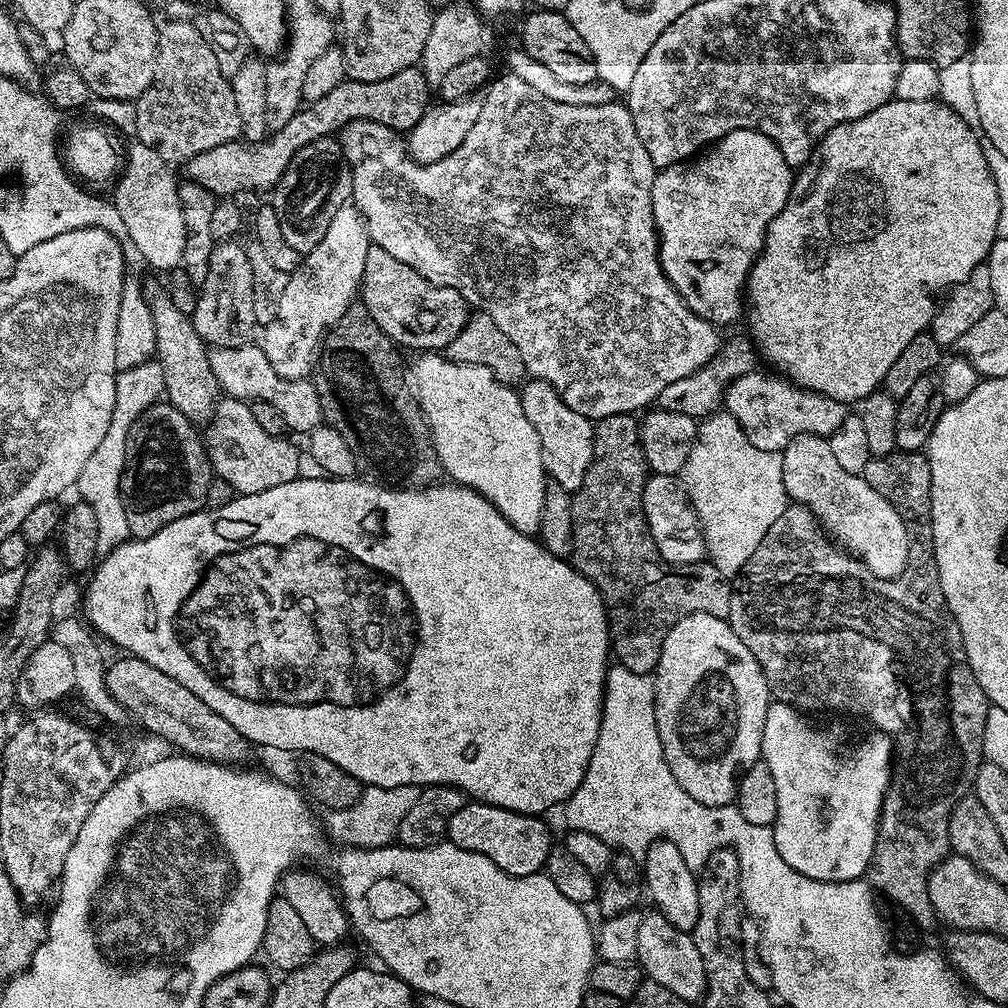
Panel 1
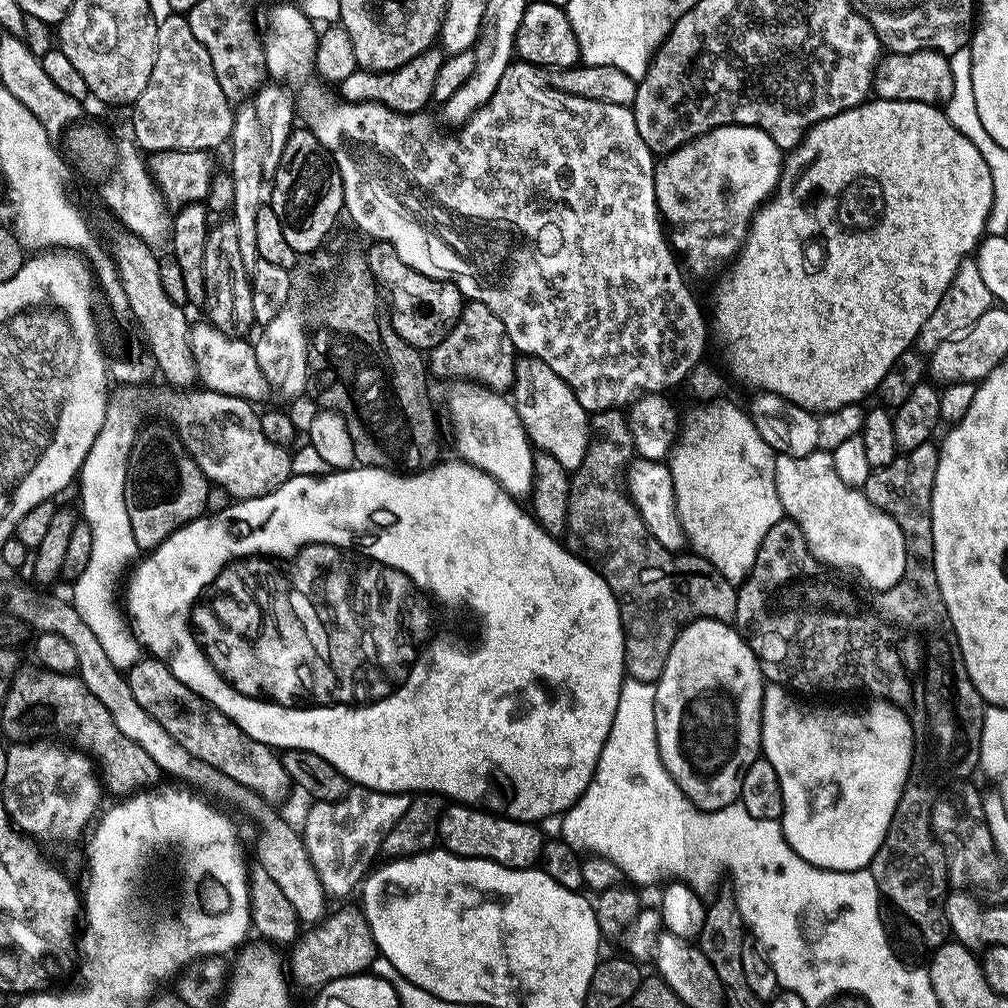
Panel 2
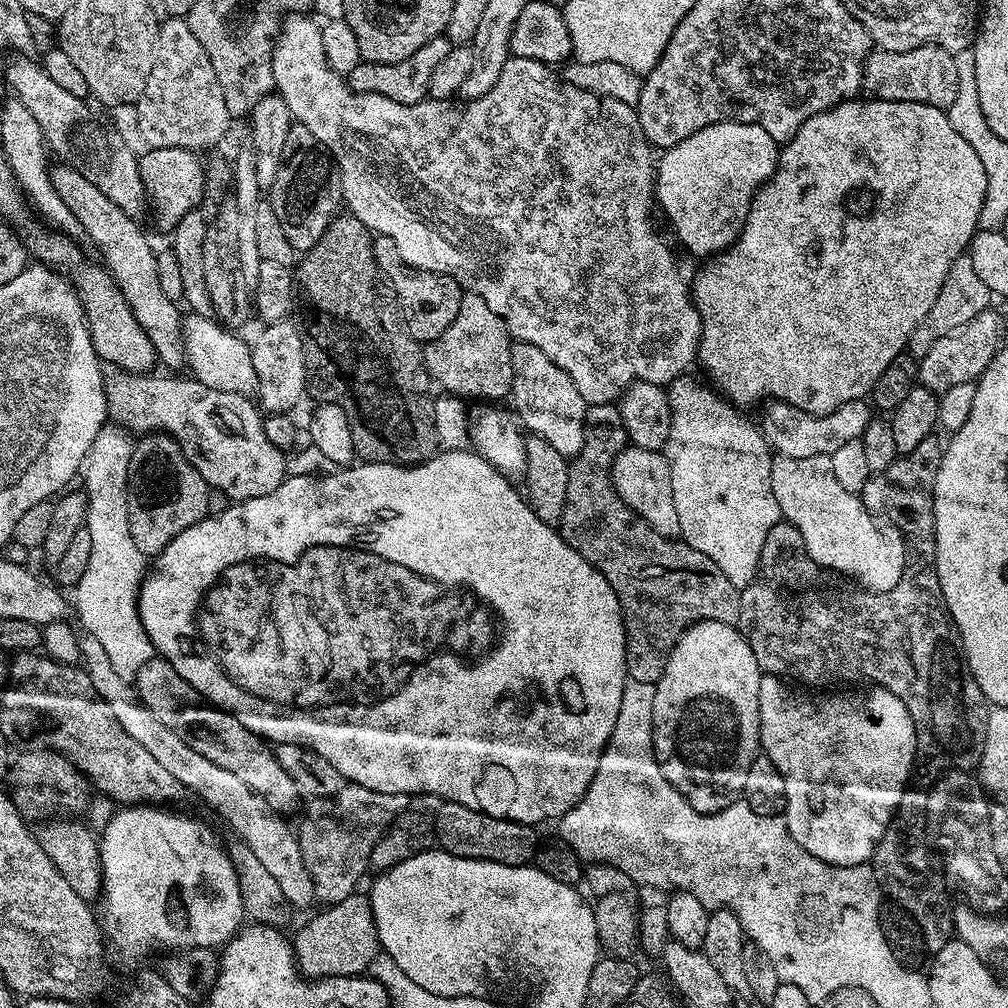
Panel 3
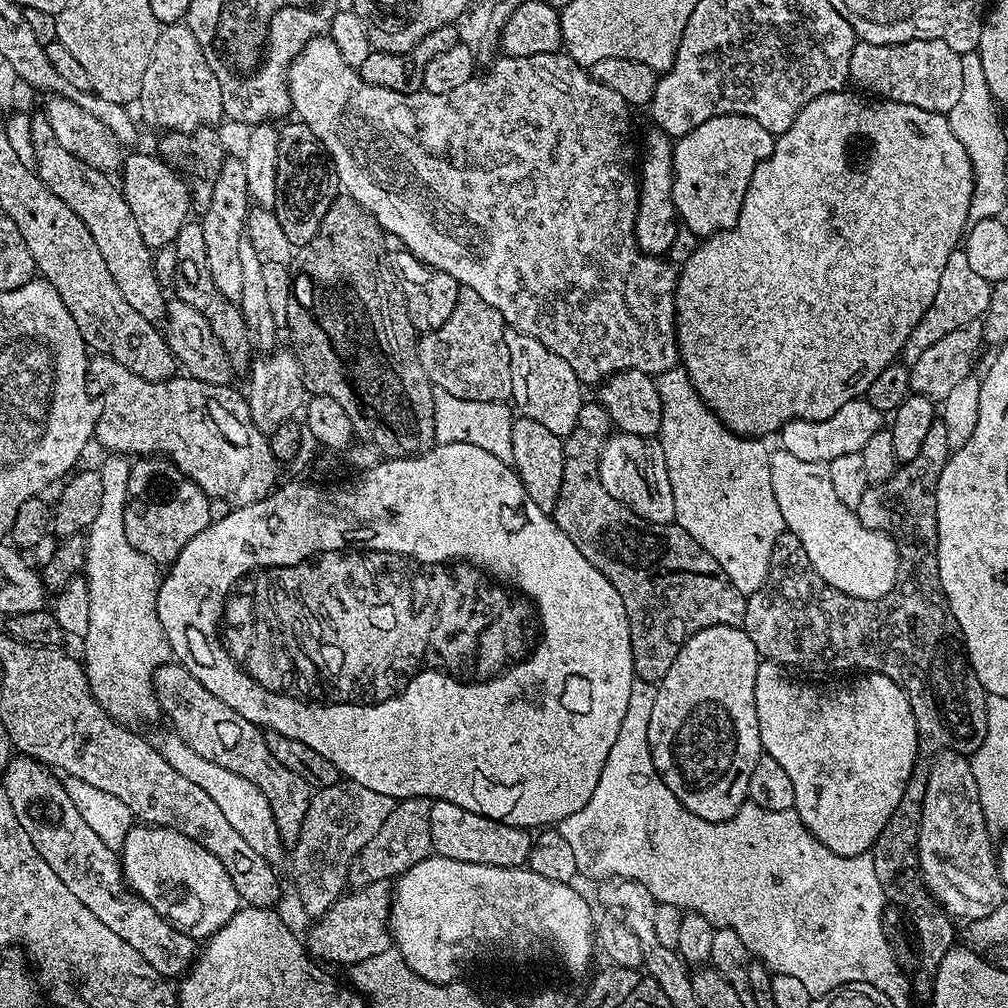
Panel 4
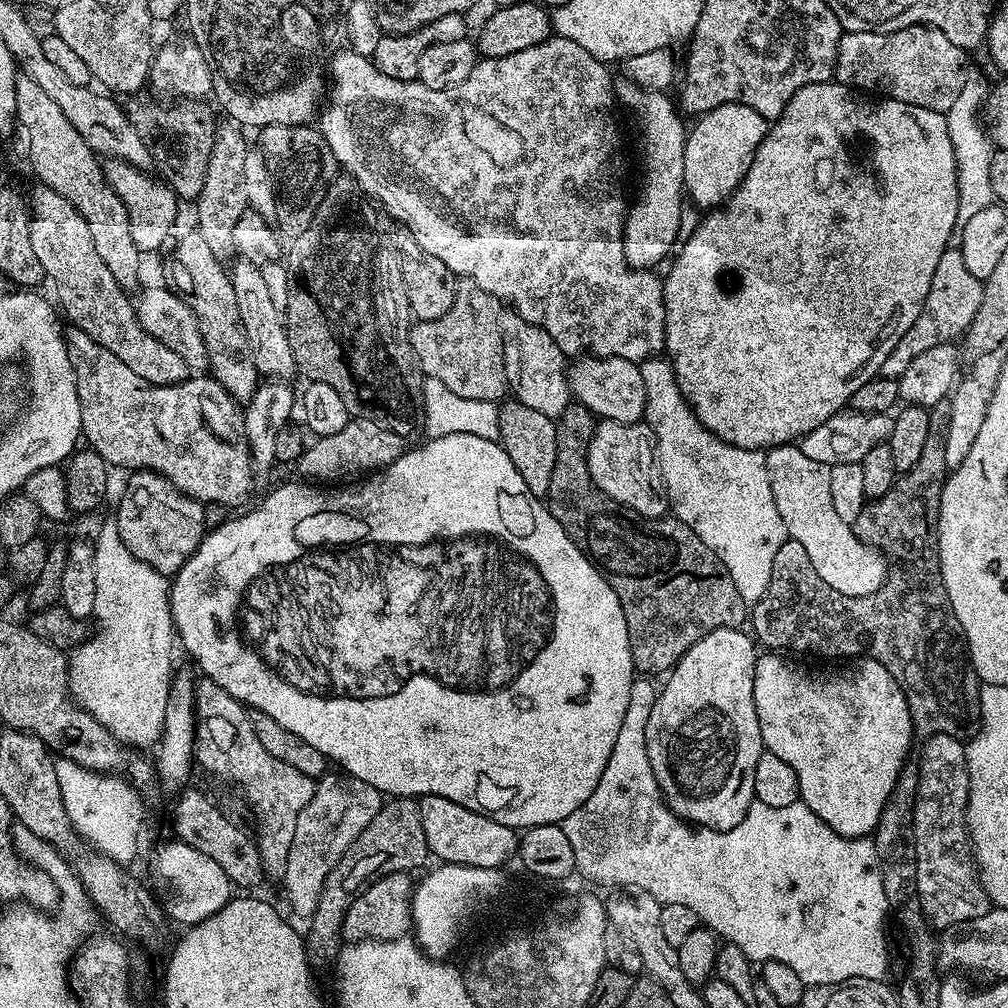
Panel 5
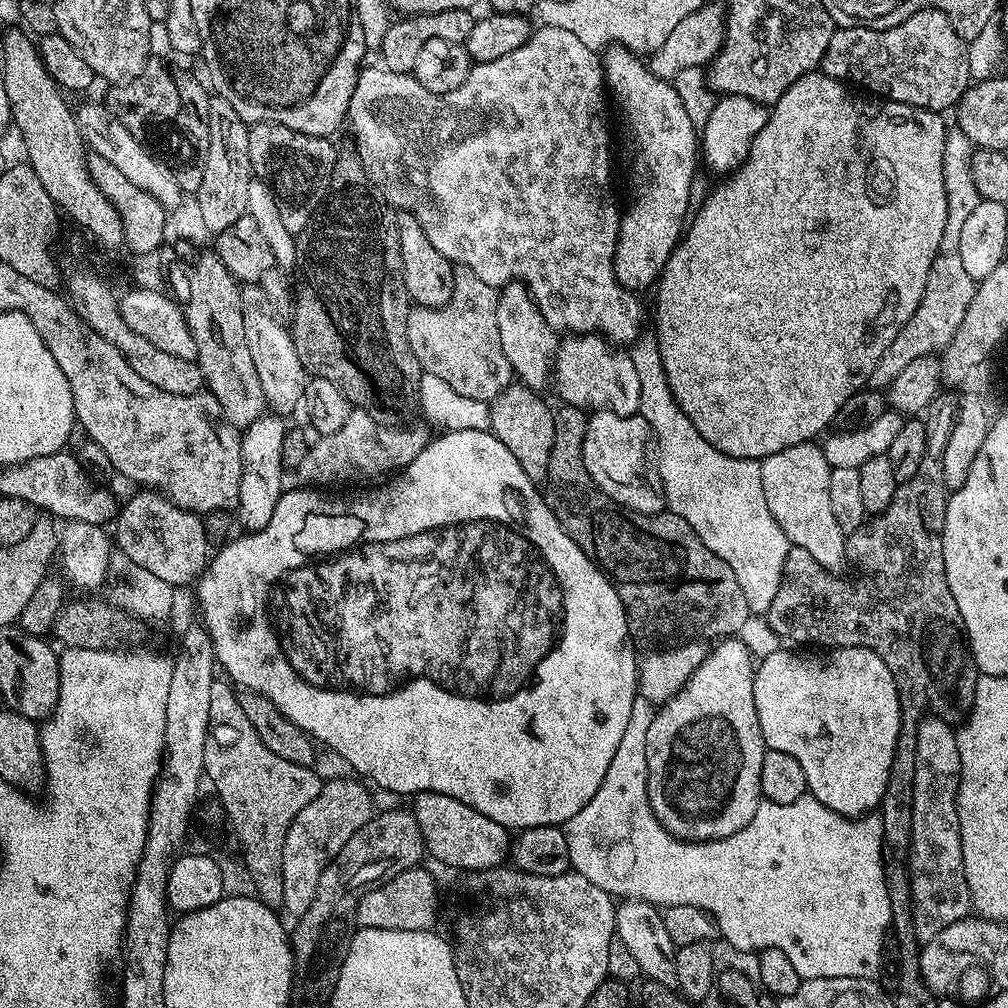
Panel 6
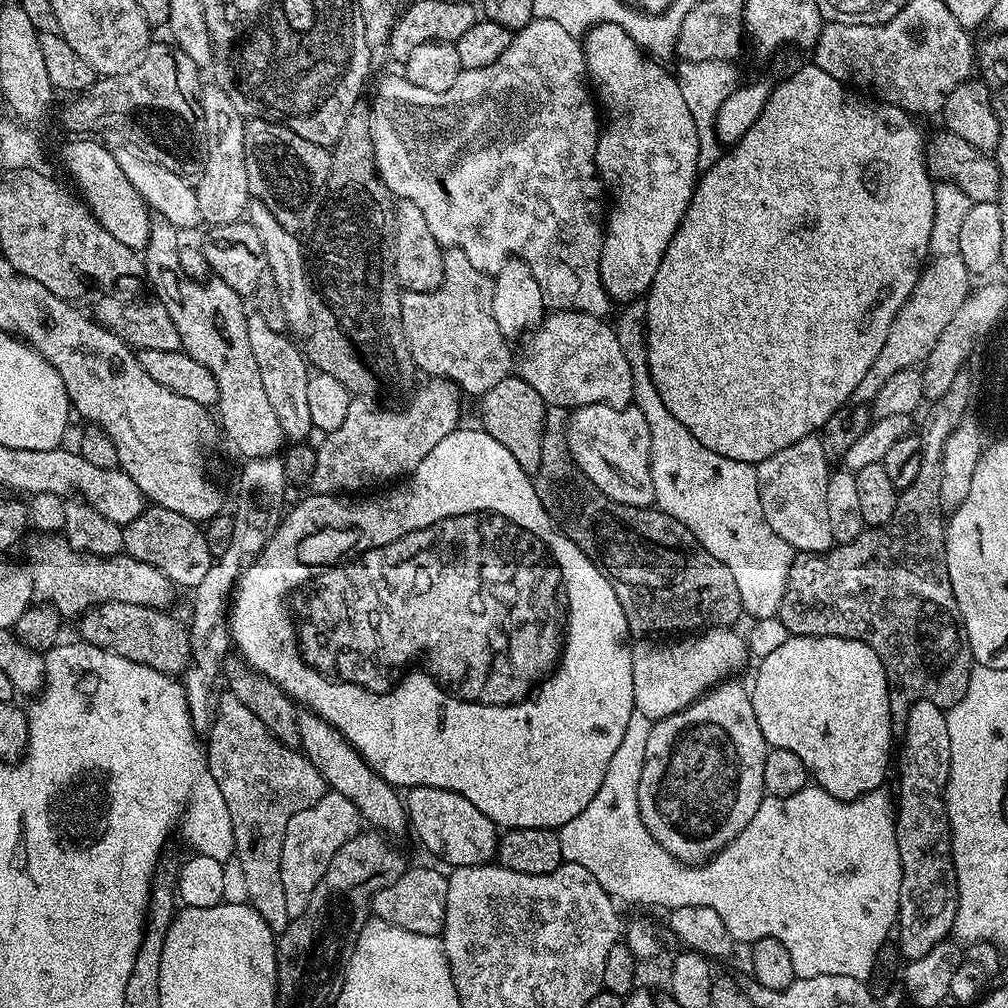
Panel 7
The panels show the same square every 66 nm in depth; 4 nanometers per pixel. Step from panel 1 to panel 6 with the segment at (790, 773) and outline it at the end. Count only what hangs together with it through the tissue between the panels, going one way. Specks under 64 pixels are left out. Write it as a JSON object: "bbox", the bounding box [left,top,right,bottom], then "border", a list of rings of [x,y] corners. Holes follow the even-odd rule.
{"bbox":[752,648,902,817],"border":[[[834,648],[827,654],[811,656],[808,650],[792,650],[796,652],[772,652],[764,661],[757,663],[754,668],[752,685],[754,686],[754,706],[758,710],[758,726],[762,726],[762,738],[768,748],[782,750],[782,754],[790,754],[802,766],[802,774],[806,774],[808,792],[822,806],[834,810],[843,816],[857,817],[879,809],[880,799],[886,794],[886,782],[890,778],[890,770],[897,763],[896,743],[900,740],[900,704],[902,697],[896,689],[894,674],[890,674],[890,666],[874,654],[869,648]]]}

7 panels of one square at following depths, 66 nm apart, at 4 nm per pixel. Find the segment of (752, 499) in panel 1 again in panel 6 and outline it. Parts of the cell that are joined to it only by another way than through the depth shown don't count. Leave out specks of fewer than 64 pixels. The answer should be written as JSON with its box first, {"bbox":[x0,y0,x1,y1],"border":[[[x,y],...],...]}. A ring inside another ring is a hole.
{"bbox":[627,331,790,613],"border":[[[641,331],[638,339],[632,341],[627,349],[627,354],[630,362],[634,362],[634,370],[638,370],[638,383],[642,390],[638,415],[646,418],[648,431],[654,441],[654,463],[664,487],[664,503],[667,511],[686,518],[694,534],[698,534],[698,538],[702,538],[702,542],[706,542],[706,546],[710,546],[710,550],[714,550],[714,554],[718,554],[718,558],[725,560],[730,570],[734,570],[734,578],[738,578],[738,586],[742,586],[742,594],[746,597],[749,613],[767,613],[770,602],[774,602],[774,594],[778,594],[782,566],[786,562],[790,545],[782,526],[778,526],[778,522],[766,506],[760,461],[722,454],[722,450],[710,446],[706,438],[702,438],[702,434],[694,430],[694,422],[690,422],[686,414],[682,414],[670,390],[662,356],[658,350],[658,342],[651,331]]]}

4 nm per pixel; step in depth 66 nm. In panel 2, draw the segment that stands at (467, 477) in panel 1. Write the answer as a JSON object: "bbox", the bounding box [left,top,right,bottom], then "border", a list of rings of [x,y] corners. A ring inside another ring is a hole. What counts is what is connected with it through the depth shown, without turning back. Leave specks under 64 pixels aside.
{"bbox":[448,379,534,498],"border":[[[457,379],[448,392],[448,420],[452,423],[455,455],[465,464],[490,475],[513,498],[527,497],[532,491],[534,445],[507,395],[471,380]]]}

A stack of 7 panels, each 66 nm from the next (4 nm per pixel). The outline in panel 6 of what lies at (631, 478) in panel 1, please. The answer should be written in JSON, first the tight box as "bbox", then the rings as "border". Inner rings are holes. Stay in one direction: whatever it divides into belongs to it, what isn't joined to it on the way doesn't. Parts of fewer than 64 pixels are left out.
{"bbox":[542,403,750,650],"border":[[[561,403],[554,415],[554,446],[550,450],[550,466],[542,482],[542,495],[546,506],[562,526],[562,530],[583,550],[596,567],[611,580],[614,590],[624,607],[628,634],[633,645],[641,644],[644,650],[667,649],[669,646],[686,644],[688,641],[711,642],[721,638],[736,638],[748,624],[750,613],[746,597],[734,570],[678,514],[667,510],[647,516],[635,513],[634,519],[620,505],[614,503],[592,479],[582,458],[582,442],[585,438],[588,416],[585,409]]]}

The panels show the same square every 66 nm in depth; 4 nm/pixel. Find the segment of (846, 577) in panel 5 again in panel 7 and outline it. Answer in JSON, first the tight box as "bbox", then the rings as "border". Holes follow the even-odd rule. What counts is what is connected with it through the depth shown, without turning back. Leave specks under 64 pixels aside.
{"bbox":[756,434,834,553],"border":[[[813,434],[786,446],[786,450],[778,450],[778,454],[770,454],[762,463],[756,465],[756,481],[758,482],[758,498],[762,502],[762,514],[782,538],[796,552],[822,553],[833,547],[834,541],[830,534],[830,510],[826,510],[826,486],[830,475],[830,458],[826,450],[822,450],[819,435]]]}

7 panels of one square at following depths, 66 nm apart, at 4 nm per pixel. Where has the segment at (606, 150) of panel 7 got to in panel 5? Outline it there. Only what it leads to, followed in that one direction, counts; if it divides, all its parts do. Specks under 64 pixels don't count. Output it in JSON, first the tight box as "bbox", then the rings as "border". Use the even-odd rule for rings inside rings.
{"bbox":[614,82,688,270],"border":[[[631,82],[623,83],[617,83],[614,91],[619,103],[623,107],[625,104],[640,123],[641,176],[640,193],[633,204],[631,201],[624,217],[624,260],[632,268],[652,270],[657,267],[655,264],[663,265],[677,247],[675,234],[678,233],[678,222],[686,201],[684,163],[688,134],[685,117],[678,111],[671,95],[648,92]]]}

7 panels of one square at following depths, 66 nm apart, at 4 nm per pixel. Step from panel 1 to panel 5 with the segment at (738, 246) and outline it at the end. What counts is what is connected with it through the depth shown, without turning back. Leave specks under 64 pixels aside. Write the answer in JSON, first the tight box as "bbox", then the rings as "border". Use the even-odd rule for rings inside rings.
{"bbox":[684,104,770,210],"border":[[[727,104],[704,113],[695,121],[696,124],[687,129],[686,162],[684,163],[684,190],[687,199],[700,210],[715,210],[728,200],[734,190],[746,178],[746,170],[750,170],[750,162],[754,162],[754,154],[760,143],[767,138],[770,122],[758,114],[758,110],[750,110],[750,106]]]}

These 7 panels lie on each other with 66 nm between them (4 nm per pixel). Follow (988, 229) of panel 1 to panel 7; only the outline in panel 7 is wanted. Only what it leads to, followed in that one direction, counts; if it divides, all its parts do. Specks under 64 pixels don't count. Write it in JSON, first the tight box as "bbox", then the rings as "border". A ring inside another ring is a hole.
{"bbox":[644,62,934,465],"border":[[[808,62],[805,68],[798,69],[789,80],[782,81],[780,85],[777,83],[768,96],[768,101],[758,118],[758,122],[754,122],[754,126],[750,126],[750,130],[746,130],[746,134],[742,134],[740,141],[731,145],[723,153],[723,156],[718,158],[718,162],[715,162],[710,170],[706,170],[697,179],[696,189],[690,198],[690,206],[686,210],[674,238],[670,238],[670,246],[666,246],[666,254],[662,254],[662,266],[658,266],[658,274],[654,274],[654,282],[646,293],[644,325],[648,327],[650,378],[654,378],[654,386],[658,386],[658,394],[662,394],[662,402],[666,402],[666,410],[670,410],[670,414],[674,414],[674,418],[678,418],[678,422],[682,422],[682,426],[686,426],[686,430],[690,430],[690,434],[694,434],[694,438],[698,438],[698,442],[702,442],[702,446],[706,446],[707,450],[713,451],[714,454],[722,454],[722,458],[734,458],[734,462],[757,465],[766,458],[770,458],[770,454],[778,454],[778,450],[786,450],[786,446],[819,433],[825,422],[834,414],[834,410],[838,410],[843,404],[851,401],[854,390],[858,390],[858,382],[862,382],[866,370],[870,370],[870,366],[874,366],[874,358],[878,358],[882,346],[886,346],[886,334],[890,334],[890,326],[898,314],[898,310],[902,310],[902,306],[910,298],[921,272],[926,267],[926,261],[930,256],[928,250],[930,230],[934,227],[934,181],[928,173],[925,133],[920,133],[919,126],[915,124],[917,121],[914,119],[913,113],[904,111],[898,104],[885,104],[876,98],[863,100],[860,96],[863,95],[849,90],[813,62]]]}

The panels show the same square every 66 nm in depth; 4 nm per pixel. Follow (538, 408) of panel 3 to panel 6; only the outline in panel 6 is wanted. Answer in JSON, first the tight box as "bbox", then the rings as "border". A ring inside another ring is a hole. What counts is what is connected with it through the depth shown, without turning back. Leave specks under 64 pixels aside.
{"bbox":[498,282,558,390],"border":[[[509,282],[499,289],[498,334],[502,337],[502,351],[506,353],[506,362],[510,362],[513,377],[525,388],[543,390],[548,388],[552,375],[552,361],[556,359],[558,334],[548,325],[546,318],[538,310],[534,298],[525,284]]]}

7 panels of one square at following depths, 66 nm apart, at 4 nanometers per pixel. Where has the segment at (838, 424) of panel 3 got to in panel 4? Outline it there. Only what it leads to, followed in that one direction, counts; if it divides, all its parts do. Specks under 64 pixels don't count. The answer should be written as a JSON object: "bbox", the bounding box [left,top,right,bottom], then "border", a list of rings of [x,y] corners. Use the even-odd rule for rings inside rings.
{"bbox":[778,398,886,464],"border":[[[857,398],[846,402],[838,414],[830,414],[825,420],[791,420],[786,422],[778,433],[779,447],[785,452],[794,454],[794,458],[802,458],[802,462],[819,464],[834,458],[842,458],[842,454],[858,454],[878,434],[886,424],[885,413],[874,410],[867,398]]]}

